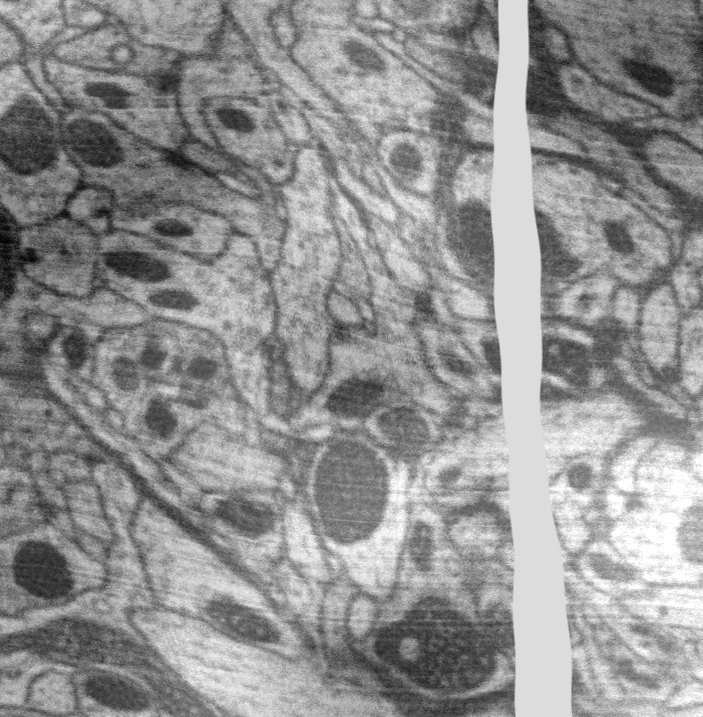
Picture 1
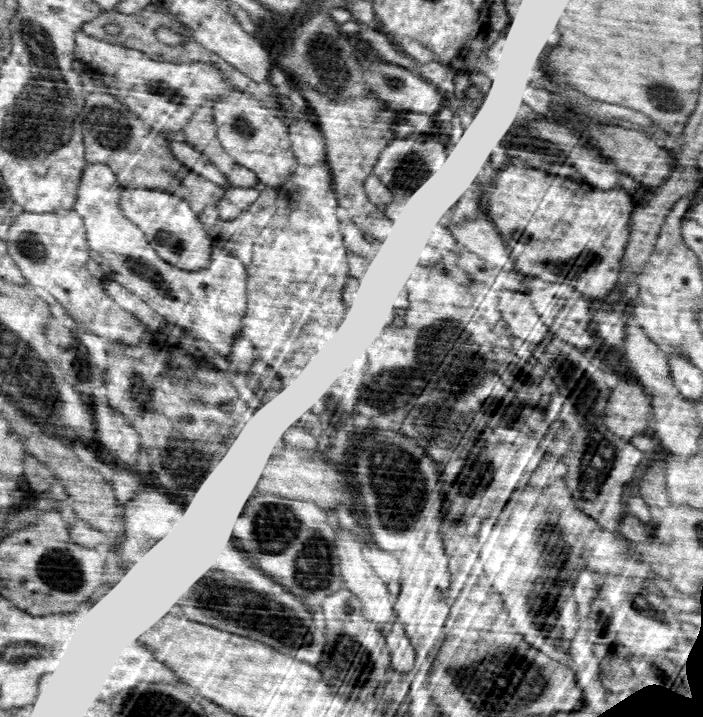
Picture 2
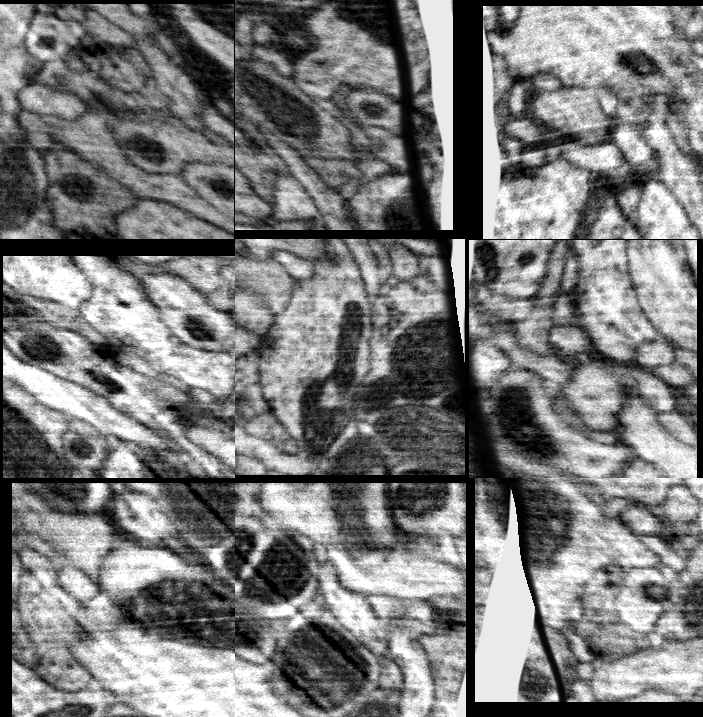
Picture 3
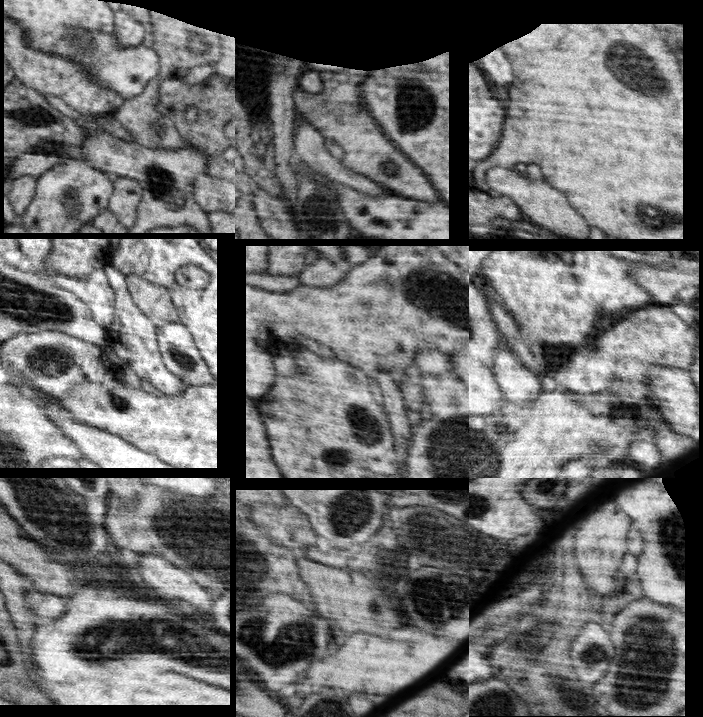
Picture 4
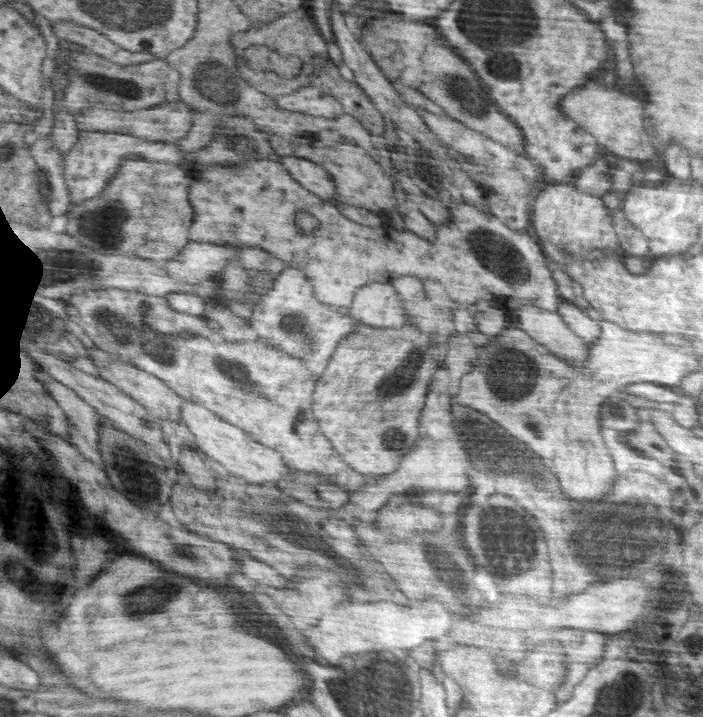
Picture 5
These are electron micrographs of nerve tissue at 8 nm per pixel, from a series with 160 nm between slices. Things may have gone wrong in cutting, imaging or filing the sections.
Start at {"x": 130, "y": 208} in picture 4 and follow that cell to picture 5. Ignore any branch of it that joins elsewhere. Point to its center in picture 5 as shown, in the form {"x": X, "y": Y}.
{"x": 211, "y": 83}

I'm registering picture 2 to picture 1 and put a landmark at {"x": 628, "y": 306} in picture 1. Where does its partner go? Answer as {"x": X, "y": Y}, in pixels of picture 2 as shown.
{"x": 598, "y": 306}

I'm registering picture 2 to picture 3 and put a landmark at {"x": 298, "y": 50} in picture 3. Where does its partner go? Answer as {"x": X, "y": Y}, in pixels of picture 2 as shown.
{"x": 365, "y": 26}

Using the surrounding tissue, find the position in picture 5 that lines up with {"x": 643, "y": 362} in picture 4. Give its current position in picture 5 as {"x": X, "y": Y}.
{"x": 675, "y": 298}

